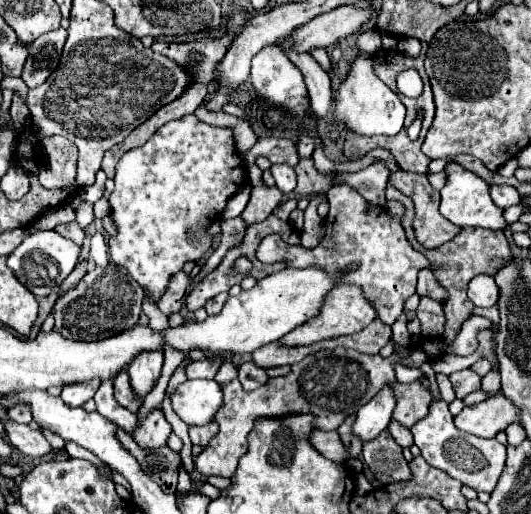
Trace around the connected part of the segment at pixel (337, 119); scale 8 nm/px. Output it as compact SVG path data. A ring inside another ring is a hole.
M359 54L347 78L341 82L333 96L333 124L345 126L359 136L395 136L403 128L403 120L405 106L401 104L399 96L373 74L371 54Z

